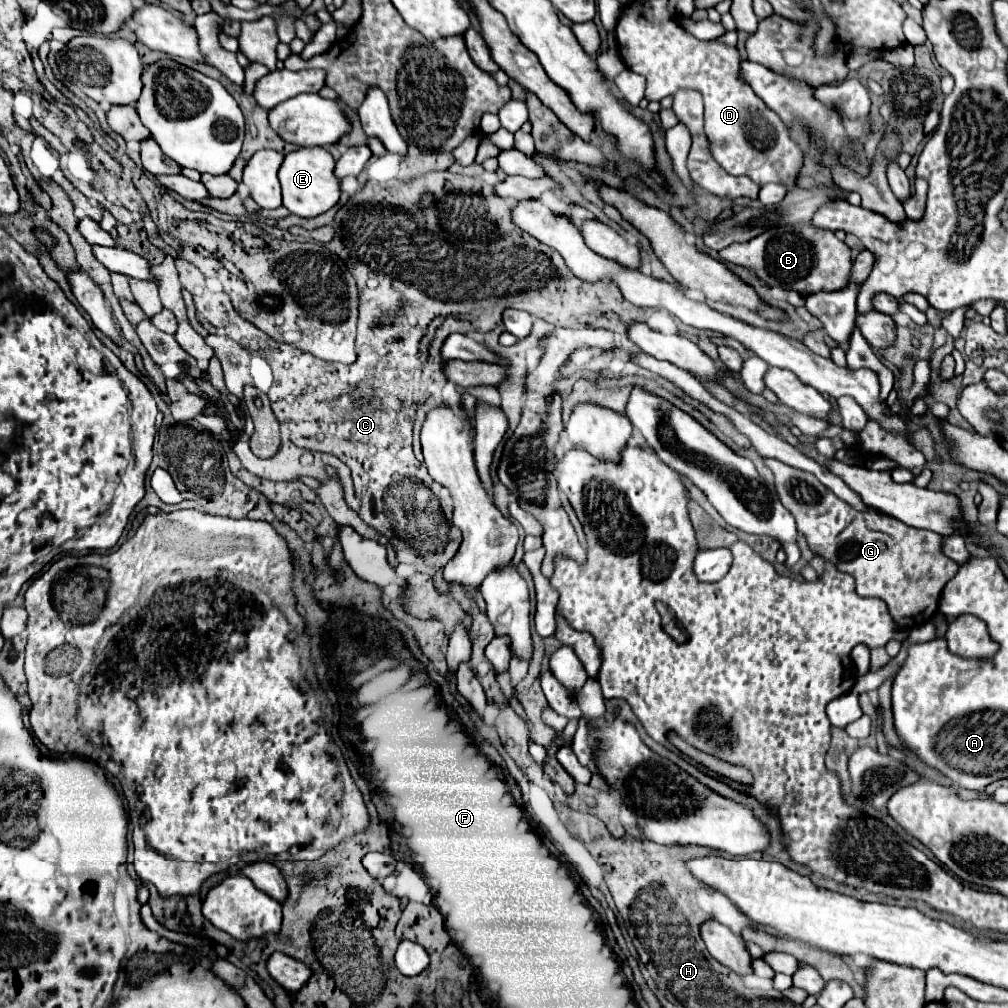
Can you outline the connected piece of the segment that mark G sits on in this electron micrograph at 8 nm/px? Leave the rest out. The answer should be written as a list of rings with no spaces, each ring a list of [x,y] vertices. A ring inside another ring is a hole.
[[[764,458],[764,462],[774,474],[776,492],[780,496],[780,502],[794,514],[798,532],[804,534],[810,550],[816,556],[822,556],[824,560],[834,562],[840,572],[854,576],[860,596],[876,596],[876,598],[884,600],[886,604],[890,604],[890,614],[900,630],[912,630],[912,628],[928,622],[936,614],[940,590],[944,588],[948,578],[952,578],[952,574],[956,574],[956,568],[958,568],[958,564],[954,560],[950,560],[942,554],[942,548],[940,548],[942,536],[940,534],[904,526],[902,522],[890,518],[890,516],[876,516],[870,510],[868,510],[868,514],[862,514],[862,512],[854,510],[850,504],[836,498],[828,488],[824,488],[824,484],[818,482],[818,478],[814,474],[796,470],[792,466],[786,466],[784,462],[770,460],[770,458],[768,460]]]

